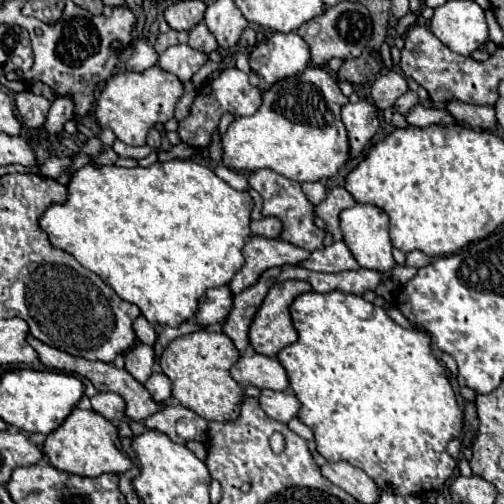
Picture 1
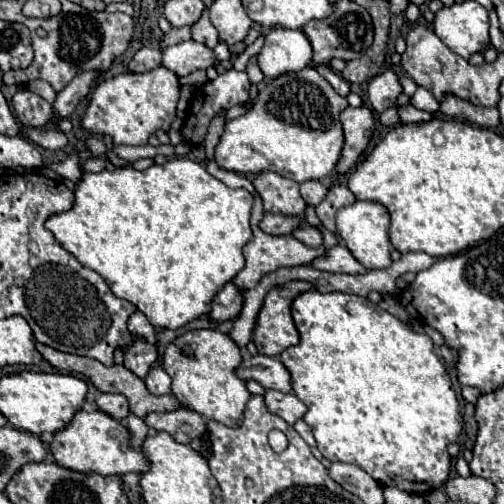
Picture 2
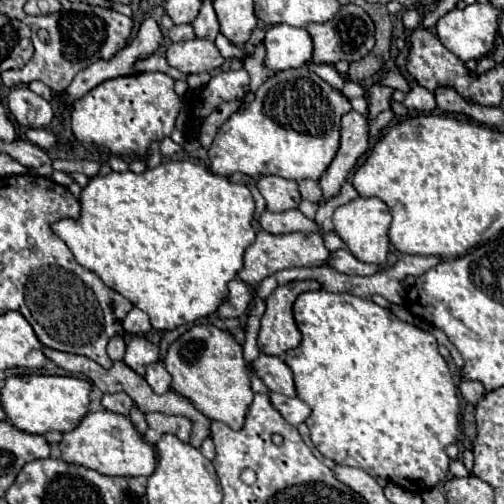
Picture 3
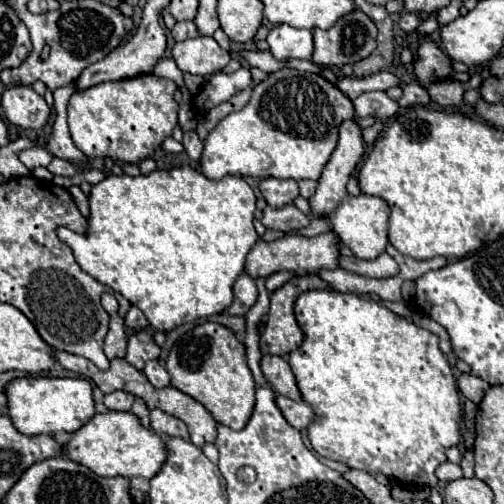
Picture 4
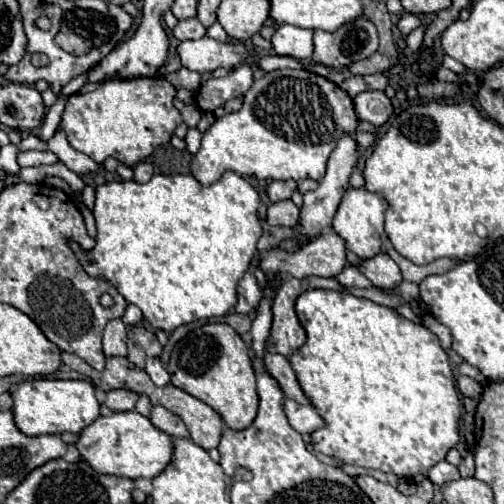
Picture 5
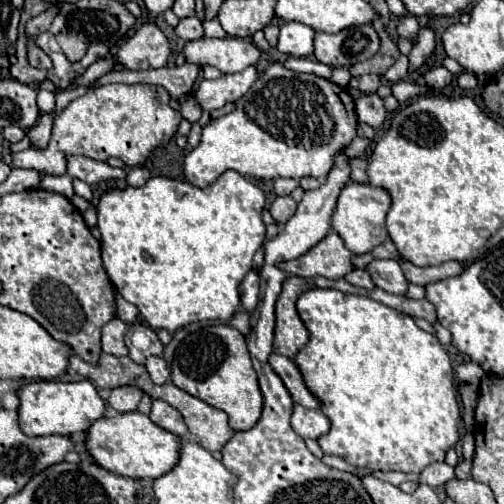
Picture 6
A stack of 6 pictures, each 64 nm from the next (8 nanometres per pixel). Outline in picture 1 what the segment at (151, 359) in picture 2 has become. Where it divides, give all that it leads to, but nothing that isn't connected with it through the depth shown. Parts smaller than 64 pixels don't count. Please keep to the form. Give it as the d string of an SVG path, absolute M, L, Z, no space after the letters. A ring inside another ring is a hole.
M136 344L132 346L126 354L124 354L124 362L126 362L126 370L138 380L138 382L146 382L152 374L152 366L154 366L154 350L152 346L146 344Z

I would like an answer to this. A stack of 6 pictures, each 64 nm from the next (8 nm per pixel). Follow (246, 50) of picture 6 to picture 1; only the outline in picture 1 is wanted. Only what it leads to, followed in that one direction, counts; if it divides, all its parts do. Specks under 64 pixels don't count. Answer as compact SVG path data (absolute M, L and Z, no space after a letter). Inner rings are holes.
M176 44L160 54L156 66L162 68L164 72L178 76L182 82L188 82L206 62L208 62L208 56L204 52L192 50L188 44Z

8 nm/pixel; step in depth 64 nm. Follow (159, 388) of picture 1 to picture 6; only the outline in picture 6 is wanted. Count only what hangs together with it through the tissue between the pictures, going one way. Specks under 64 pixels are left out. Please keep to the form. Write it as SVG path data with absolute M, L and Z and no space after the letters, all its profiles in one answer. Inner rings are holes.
M148 356L144 366L146 366L146 370L148 370L154 384L166 384L170 380L170 370L168 370L162 356Z

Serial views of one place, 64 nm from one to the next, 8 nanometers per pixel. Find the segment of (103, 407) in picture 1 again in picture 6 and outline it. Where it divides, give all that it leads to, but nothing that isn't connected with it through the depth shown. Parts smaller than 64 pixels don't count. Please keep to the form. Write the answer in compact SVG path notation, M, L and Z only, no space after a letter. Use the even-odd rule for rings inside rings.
M122 386L122 388L114 388L110 392L110 398L108 398L108 404L118 410L118 412L132 412L136 410L140 398L142 398L142 390L140 388L134 388L134 386Z

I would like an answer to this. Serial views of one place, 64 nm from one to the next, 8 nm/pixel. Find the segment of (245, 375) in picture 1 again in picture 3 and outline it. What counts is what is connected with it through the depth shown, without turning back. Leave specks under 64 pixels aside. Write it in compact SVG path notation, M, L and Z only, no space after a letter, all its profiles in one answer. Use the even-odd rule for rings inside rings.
M260 354L250 368L256 372L256 376L272 390L272 392L280 392L286 396L296 396L294 390L294 380L292 380L292 372L286 366L284 360L276 358L276 356L266 356Z

